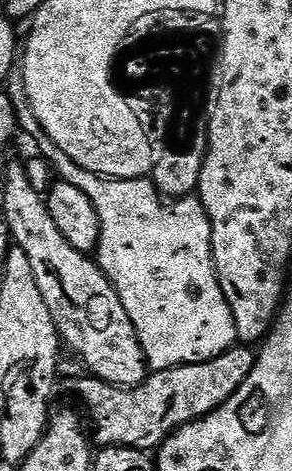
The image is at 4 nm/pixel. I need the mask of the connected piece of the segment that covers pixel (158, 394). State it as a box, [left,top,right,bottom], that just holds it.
[73,343,257,450]

